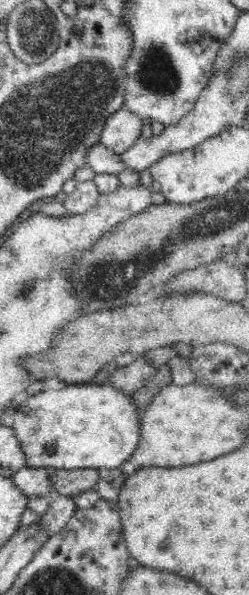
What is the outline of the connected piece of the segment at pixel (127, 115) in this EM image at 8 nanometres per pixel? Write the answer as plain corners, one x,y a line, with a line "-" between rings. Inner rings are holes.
126,107
114,113
103,127
100,144
115,154
129,151
141,138
142,119

